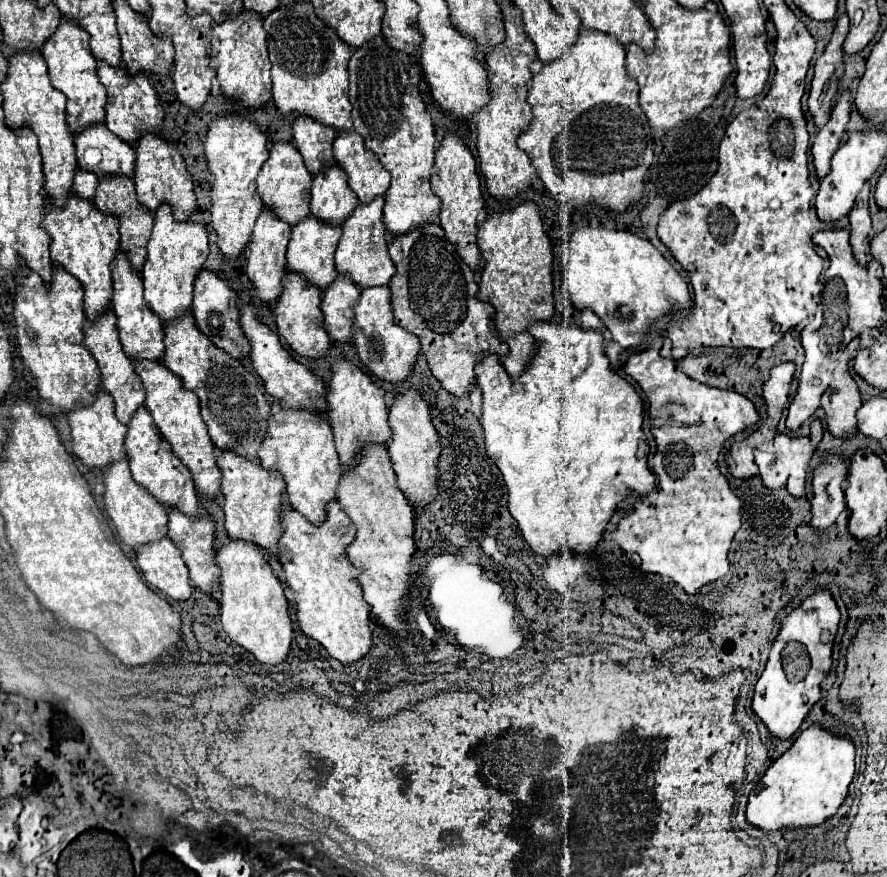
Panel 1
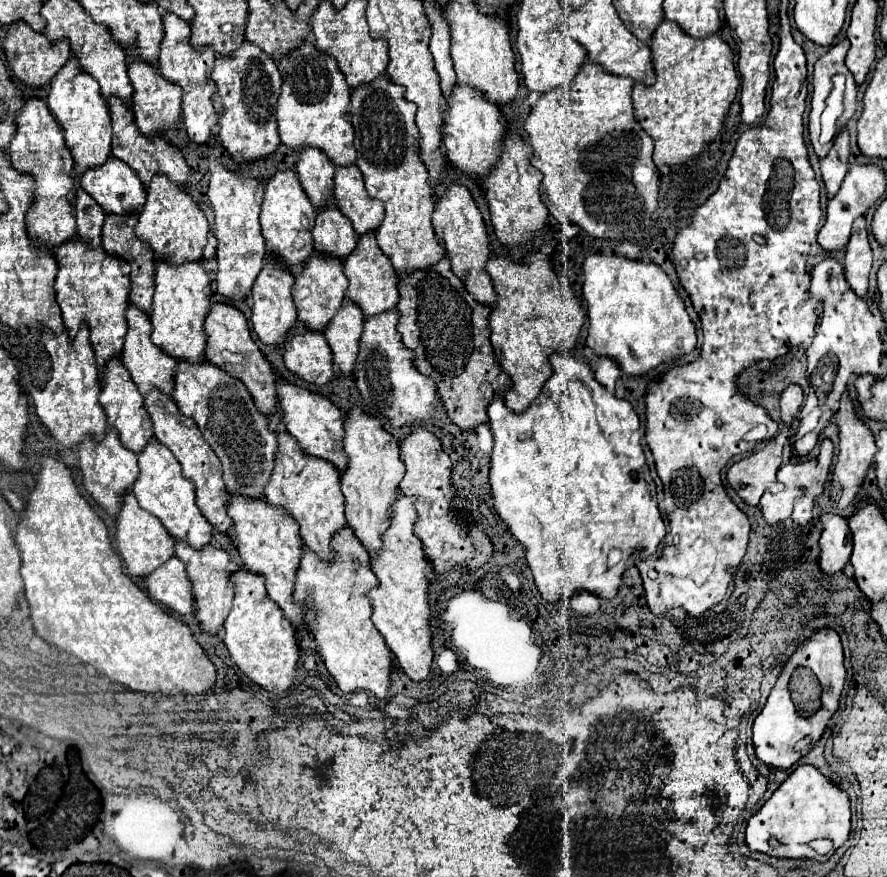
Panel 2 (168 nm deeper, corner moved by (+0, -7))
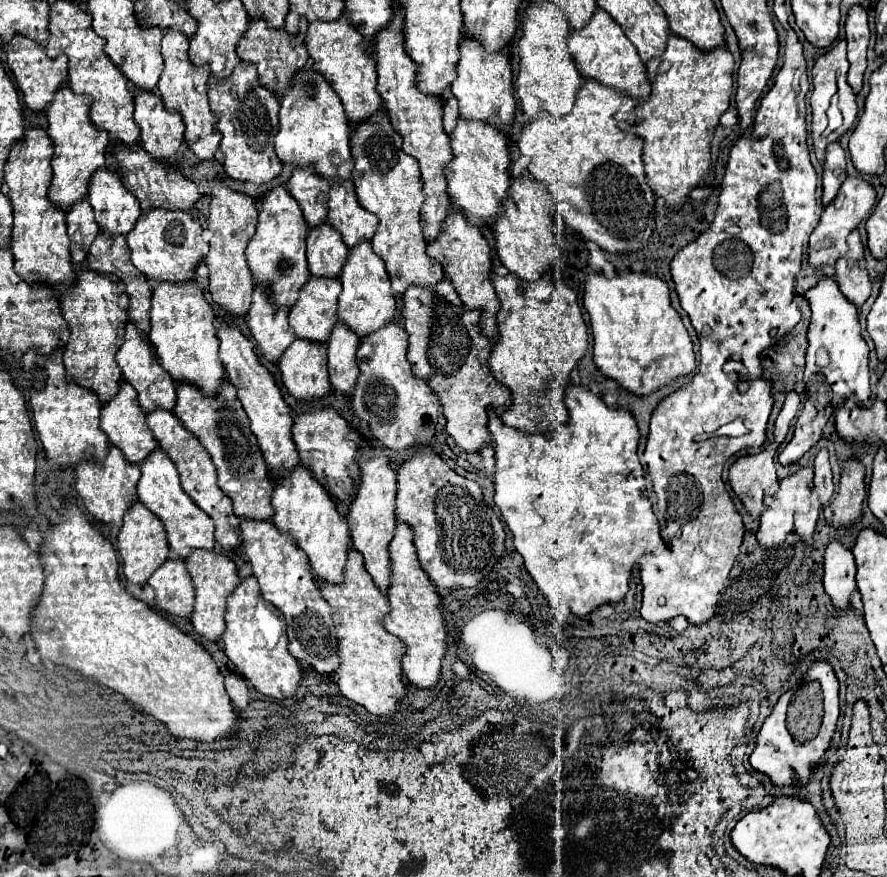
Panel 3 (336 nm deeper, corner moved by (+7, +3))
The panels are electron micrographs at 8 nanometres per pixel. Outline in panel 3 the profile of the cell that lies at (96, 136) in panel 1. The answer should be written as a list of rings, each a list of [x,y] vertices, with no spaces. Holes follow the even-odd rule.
[[[101,166],[91,180],[87,198],[95,210],[95,220],[103,232],[127,234],[141,214],[139,200],[123,186],[119,172]]]

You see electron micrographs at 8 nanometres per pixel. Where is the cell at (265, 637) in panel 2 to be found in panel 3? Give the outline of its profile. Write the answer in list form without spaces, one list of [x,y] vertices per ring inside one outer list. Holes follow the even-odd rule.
[[[247,576],[243,578],[237,588],[227,598],[225,608],[225,632],[223,632],[223,650],[227,658],[235,664],[235,668],[265,696],[283,700],[291,698],[297,692],[299,678],[301,678],[301,666],[287,650],[287,632],[285,632],[285,620],[275,606],[267,604],[263,600],[257,578]]]

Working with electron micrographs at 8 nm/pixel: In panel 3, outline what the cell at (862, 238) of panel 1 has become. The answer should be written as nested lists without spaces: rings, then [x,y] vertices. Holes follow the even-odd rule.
[[[857,230],[847,236],[847,246],[849,250],[835,262],[835,282],[847,300],[861,306],[871,294],[871,282],[865,270],[865,248]]]

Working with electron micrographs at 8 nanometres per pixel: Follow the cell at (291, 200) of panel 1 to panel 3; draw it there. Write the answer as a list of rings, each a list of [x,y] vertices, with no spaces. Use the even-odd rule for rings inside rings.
[[[277,186],[263,196],[257,232],[251,238],[245,250],[245,256],[255,282],[263,282],[271,286],[273,302],[277,306],[293,306],[297,300],[299,288],[309,278],[309,266],[305,258],[307,232],[309,232],[309,226],[303,218],[303,212],[295,202],[295,198],[291,196],[291,192],[287,190],[287,186]]]

